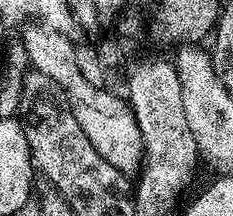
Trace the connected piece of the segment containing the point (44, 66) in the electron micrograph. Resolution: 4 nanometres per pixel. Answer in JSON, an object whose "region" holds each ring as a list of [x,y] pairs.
{"region":[[[31,21],[23,31],[21,46],[27,51],[30,66],[38,74],[49,77],[56,88],[65,96],[65,102],[71,106],[73,117],[77,117],[77,125],[85,129],[85,137],[89,143],[113,169],[131,175],[140,170],[143,162],[143,144],[139,141],[139,130],[135,115],[130,106],[106,86],[89,85],[85,77],[81,77],[81,69],[77,69],[76,44],[71,43],[70,34],[54,31],[42,21]]]}

